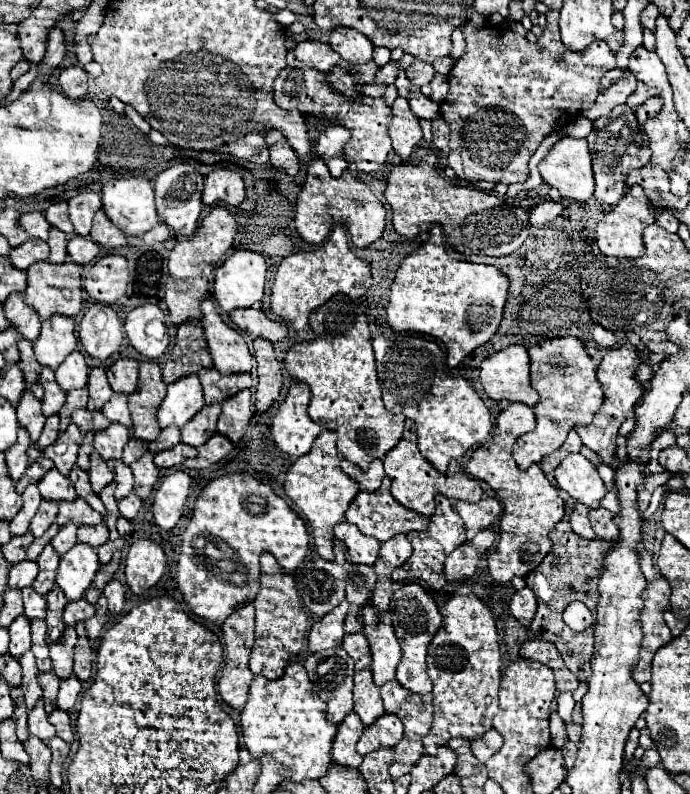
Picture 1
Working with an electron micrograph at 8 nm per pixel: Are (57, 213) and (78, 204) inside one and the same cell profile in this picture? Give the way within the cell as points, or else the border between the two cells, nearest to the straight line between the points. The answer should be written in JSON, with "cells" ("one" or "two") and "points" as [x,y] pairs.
{"cells":"two","points":[[68,203],[68,212],[70,215],[70,220],[71,223],[73,223],[74,225],[74,234]]}

